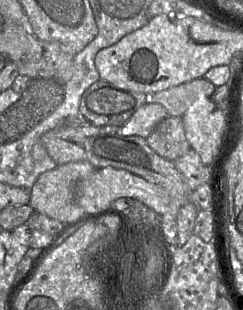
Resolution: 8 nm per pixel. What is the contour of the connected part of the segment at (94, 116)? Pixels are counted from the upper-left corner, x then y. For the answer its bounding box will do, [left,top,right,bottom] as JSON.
[76,79,146,127]

